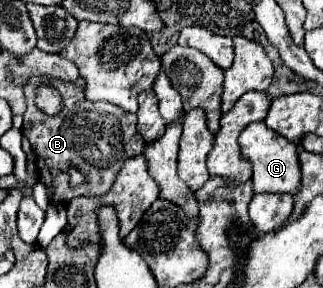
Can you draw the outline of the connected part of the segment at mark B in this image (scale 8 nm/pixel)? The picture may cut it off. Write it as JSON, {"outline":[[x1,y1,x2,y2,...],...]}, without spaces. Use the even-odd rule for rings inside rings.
{"outline":[[31,77,28,82,25,82,25,98,27,98,27,112,23,116,23,134,29,138,31,146,33,146,33,152,37,156,37,162,39,162,39,180,47,186,47,196,51,202,69,202,71,198,75,196,103,196,109,192,117,172,121,170,121,166,133,158,133,156,139,156,143,154,145,150,145,142,141,138,141,134,137,132,135,124,137,124,137,118,135,114,129,114,113,104,107,104,107,102,89,102,85,99,84,95,85,81,82,77,76,82,61,82,57,78,48,77],[44,82,55,86,61,96,63,96,63,102,65,102,65,108,61,110,61,114,57,116,45,116,43,112,37,110,35,106,35,86],[69,168,75,168,75,170,81,170,85,174,85,182,81,186,71,186,69,182]]}

